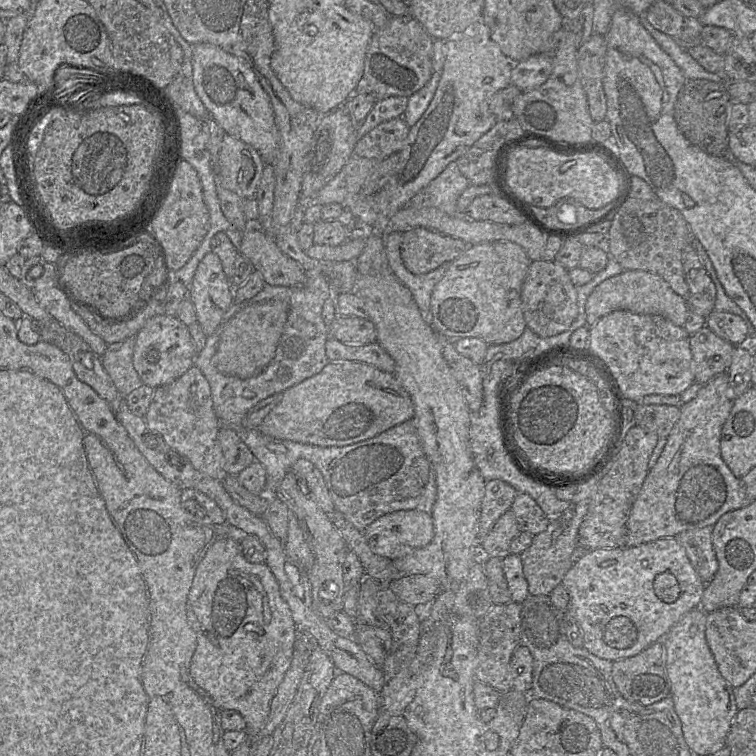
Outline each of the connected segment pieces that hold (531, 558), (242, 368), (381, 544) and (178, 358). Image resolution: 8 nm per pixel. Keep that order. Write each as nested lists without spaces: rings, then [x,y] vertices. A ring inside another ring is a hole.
[[[588,497],[576,505],[570,503],[569,509],[559,518],[551,519],[547,529],[534,535],[529,548],[520,554],[523,566],[523,574],[528,583],[530,596],[549,595],[551,591],[561,584],[564,575],[572,567],[574,550],[578,544],[578,532],[588,508],[591,497]]]
[[[271,299],[246,306],[226,324],[213,363],[223,374],[240,379],[253,377],[263,371],[273,360],[288,318],[289,305]]]
[[[400,510],[374,521],[363,535],[372,552],[394,561],[432,541],[433,519],[421,510]]]
[[[166,314],[148,319],[135,335],[133,365],[144,385],[154,389],[173,382],[194,365],[194,344],[188,326]]]

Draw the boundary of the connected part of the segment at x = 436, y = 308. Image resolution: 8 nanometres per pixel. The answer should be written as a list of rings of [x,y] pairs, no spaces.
[[[511,241],[468,245],[465,251],[450,263],[442,279],[435,285],[430,310],[425,316],[438,335],[450,340],[475,337],[488,345],[505,344],[516,340],[526,328],[521,289],[531,262],[522,247]]]

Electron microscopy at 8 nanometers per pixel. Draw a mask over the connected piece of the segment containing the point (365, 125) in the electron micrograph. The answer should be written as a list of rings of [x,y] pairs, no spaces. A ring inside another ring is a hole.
[[[392,96],[376,101],[364,122],[358,126],[357,140],[379,124],[403,117],[407,103],[408,98],[404,96]]]

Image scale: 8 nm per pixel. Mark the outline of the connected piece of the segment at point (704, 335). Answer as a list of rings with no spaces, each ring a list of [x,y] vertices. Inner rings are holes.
[[[704,326],[689,336],[694,383],[706,384],[716,375],[727,372],[734,345]]]

